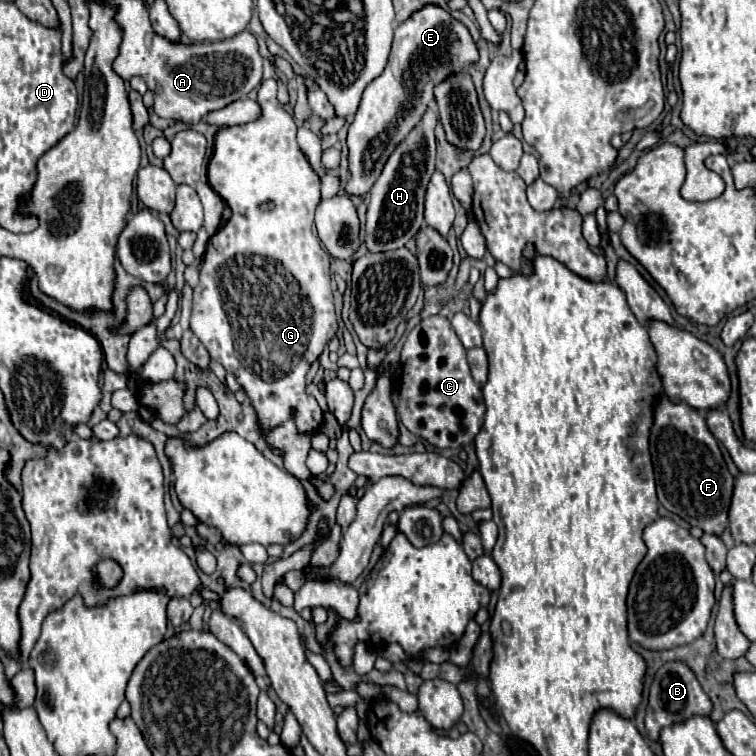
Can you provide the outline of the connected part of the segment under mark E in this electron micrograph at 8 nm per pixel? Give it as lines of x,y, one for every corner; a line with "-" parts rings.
426,4
424,8
416,10
408,20
404,20
394,30
394,44
392,44
388,64
386,64
384,72
366,86
360,106
358,106
358,112
348,128
348,160
350,160
352,178
346,184
346,192
350,196
366,196
366,192
372,188
372,184
380,176
390,154
396,150
398,144
402,144
406,140
410,130
414,130
420,124
428,106
434,104
434,100
436,100
434,88
438,84
442,84
446,78
450,78
452,74
460,74
460,72
468,70
476,62
478,62
478,48
468,32
468,28
460,20
456,20
448,10
444,10
442,6

